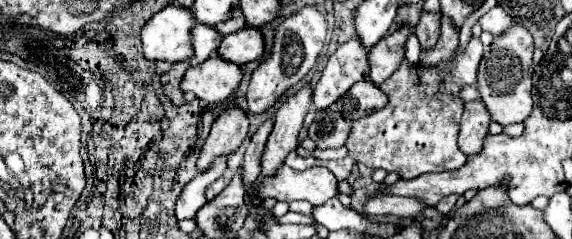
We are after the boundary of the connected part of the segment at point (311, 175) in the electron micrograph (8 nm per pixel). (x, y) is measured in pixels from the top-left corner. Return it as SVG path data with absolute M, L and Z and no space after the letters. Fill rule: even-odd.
M280 165L276 173L266 175L262 185L256 189L258 199L274 197L276 201L308 201L312 205L322 205L338 195L336 177L326 167L312 167L306 171L296 171L288 165Z

